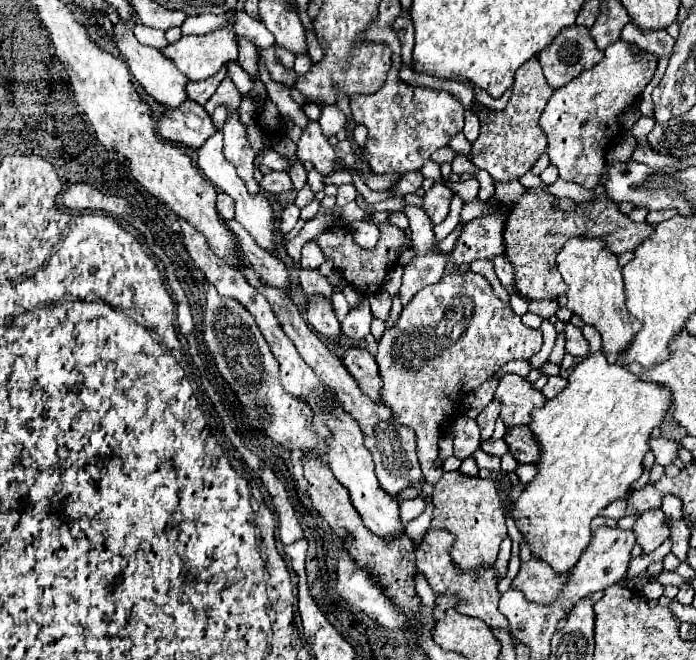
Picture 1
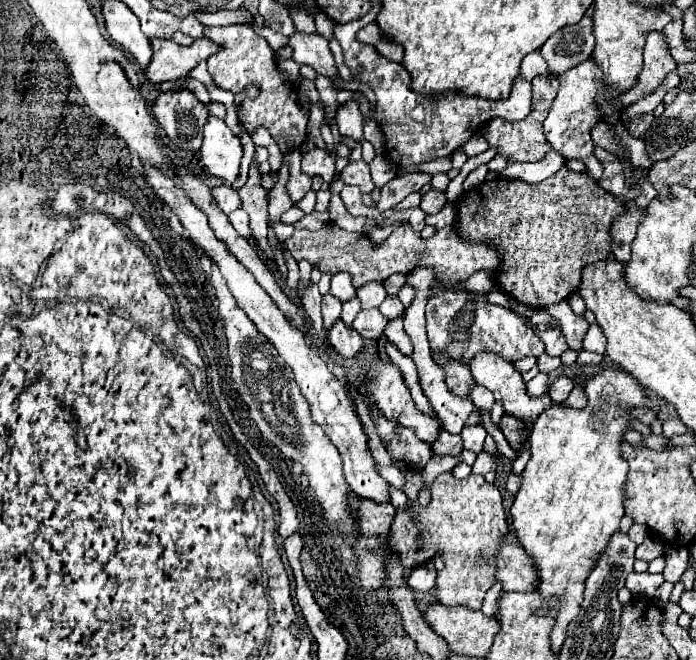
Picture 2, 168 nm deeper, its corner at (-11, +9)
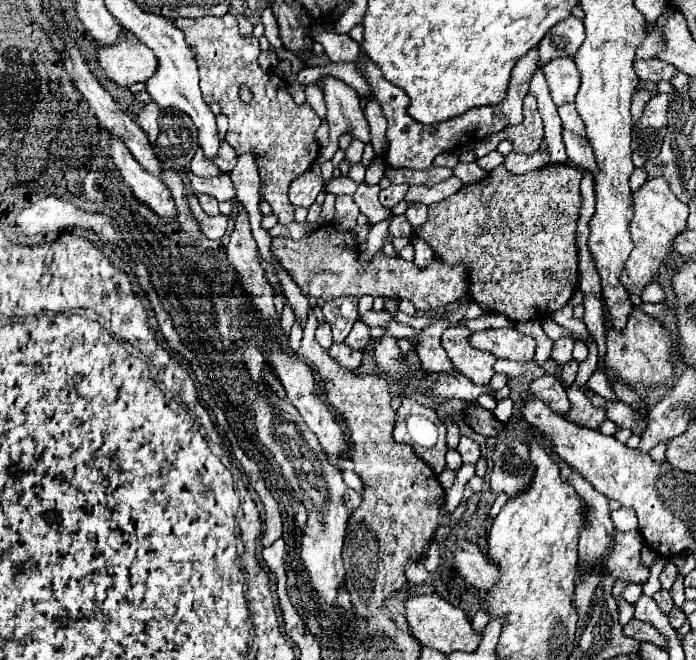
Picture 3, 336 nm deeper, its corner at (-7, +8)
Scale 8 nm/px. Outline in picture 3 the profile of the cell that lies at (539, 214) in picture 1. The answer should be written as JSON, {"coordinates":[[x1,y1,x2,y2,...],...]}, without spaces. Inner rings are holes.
{"coordinates":[[547,164,539,170,527,172,527,174,513,174,509,170,505,170,505,166,497,166,495,170,489,172,489,176,483,182,477,184,467,184,463,186,459,192,455,192,453,196,445,198,443,202,431,204,429,206,429,218,423,226,413,228,413,242,415,238,421,238,429,244,429,248,433,250,435,258,447,262,447,264,463,264,469,276,469,296,473,298,475,304,479,304,481,310,485,312,497,312,507,316,509,320,515,322,525,322,525,320,541,320,541,318,551,318,557,310,561,310,569,298,573,296,573,292,577,290,577,248,575,248,575,228,577,228,577,218,579,218,579,202,581,202,581,194,579,194,579,182,581,182,581,170,575,166,565,166,565,164]]}

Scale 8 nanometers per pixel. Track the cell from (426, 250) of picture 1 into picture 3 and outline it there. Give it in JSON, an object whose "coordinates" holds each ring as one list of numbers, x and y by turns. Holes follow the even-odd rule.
{"coordinates":[[447,418,445,426,447,426,447,448,455,450,459,444,459,426,453,422,453,418]]}

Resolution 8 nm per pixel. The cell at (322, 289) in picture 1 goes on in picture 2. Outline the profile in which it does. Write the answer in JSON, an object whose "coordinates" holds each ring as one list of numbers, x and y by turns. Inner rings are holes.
{"coordinates":[[327,293,327,295,323,295,323,301,321,301,321,307,323,307,323,319,325,319,325,329,329,329,335,321,337,321,337,317,339,317,339,313,341,313,341,301,335,297,335,295,331,295,331,293]]}

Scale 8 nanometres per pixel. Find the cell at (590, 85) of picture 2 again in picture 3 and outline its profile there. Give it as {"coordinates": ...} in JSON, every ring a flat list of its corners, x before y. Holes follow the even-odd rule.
{"coordinates":[[563,56,563,58,553,58,549,62,545,62,541,66,547,86,549,86,549,94,551,100,561,106,563,102,573,102,575,94,579,90,579,70,573,62,573,58]]}

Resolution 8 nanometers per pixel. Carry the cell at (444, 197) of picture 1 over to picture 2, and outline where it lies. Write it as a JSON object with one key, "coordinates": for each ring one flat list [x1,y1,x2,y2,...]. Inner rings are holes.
{"coordinates":[[431,189,429,193,423,195,423,201,421,201,421,209,425,213,439,213,447,203,447,193,445,191,439,191,439,189]]}

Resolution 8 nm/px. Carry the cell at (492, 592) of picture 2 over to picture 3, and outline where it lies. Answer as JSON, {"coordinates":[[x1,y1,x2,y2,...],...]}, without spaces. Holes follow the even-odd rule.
{"coordinates":[[480,608,472,619,473,629,483,634,483,631,490,619,490,614,487,611]]}

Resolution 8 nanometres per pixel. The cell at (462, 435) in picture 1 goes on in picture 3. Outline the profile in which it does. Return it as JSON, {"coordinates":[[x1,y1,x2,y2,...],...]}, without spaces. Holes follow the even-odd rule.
{"coordinates":[[467,436,461,438,457,452,461,454,463,464,475,464,475,462,479,460,479,446,477,446,477,442,473,442,473,440,467,438]]}

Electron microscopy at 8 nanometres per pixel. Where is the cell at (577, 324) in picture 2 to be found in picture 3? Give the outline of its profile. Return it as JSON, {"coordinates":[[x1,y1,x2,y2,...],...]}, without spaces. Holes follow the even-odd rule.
{"coordinates":[[559,338,557,342,553,342,553,350,551,350,551,360,555,360,559,366,567,364,571,360,571,350,575,346,575,340,571,338]]}

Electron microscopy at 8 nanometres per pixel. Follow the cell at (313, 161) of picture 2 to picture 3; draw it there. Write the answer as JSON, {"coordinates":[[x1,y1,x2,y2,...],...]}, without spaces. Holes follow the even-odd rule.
{"coordinates":[[339,176,339,178,333,178,329,184,327,184,327,190,331,194,355,194,357,190,357,184,347,178,347,176]]}

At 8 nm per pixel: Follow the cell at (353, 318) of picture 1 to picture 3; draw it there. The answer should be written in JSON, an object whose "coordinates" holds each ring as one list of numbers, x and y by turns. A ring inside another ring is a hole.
{"coordinates":[[355,322,349,336,345,338,345,344,353,350,365,350,369,344,371,336,369,336,369,328,363,322]]}

